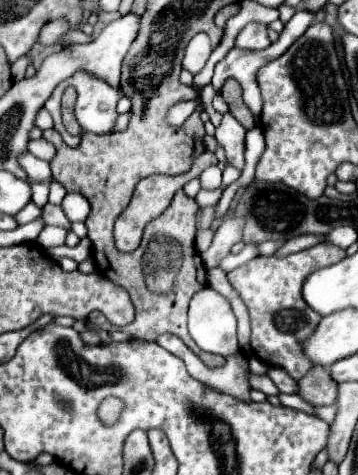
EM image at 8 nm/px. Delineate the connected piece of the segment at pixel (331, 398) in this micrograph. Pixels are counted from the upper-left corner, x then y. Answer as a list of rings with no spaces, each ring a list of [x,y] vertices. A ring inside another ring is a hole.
[[[316,365],[300,381],[300,395],[312,405],[332,405],[338,399],[338,383],[330,377],[328,367]]]

